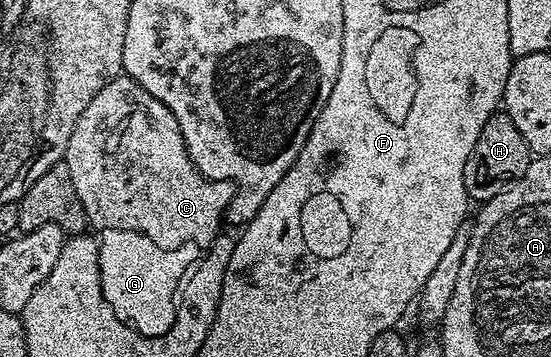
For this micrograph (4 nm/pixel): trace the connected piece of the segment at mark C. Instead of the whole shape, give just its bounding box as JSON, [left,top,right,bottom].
[65,74,235,248]

